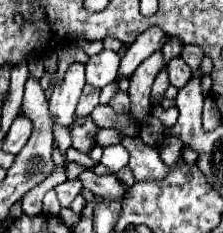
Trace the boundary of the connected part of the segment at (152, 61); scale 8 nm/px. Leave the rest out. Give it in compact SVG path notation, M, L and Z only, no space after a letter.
M155 51L151 57L147 57L137 71L131 75L131 85L129 85L129 97L131 97L131 113L139 119L145 121L147 117L147 109L151 107L149 101L149 93L151 93L151 85L157 77L157 73L165 67L165 59L163 59L163 51Z

